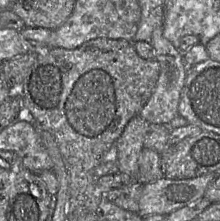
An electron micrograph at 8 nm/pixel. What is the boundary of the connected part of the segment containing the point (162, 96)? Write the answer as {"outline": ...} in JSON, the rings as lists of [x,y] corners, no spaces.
{"outline":[[[163,26],[154,29],[151,36],[154,59],[160,67],[156,87],[139,115],[150,124],[166,124],[179,115],[181,92],[188,67],[183,54],[163,36]]]}

